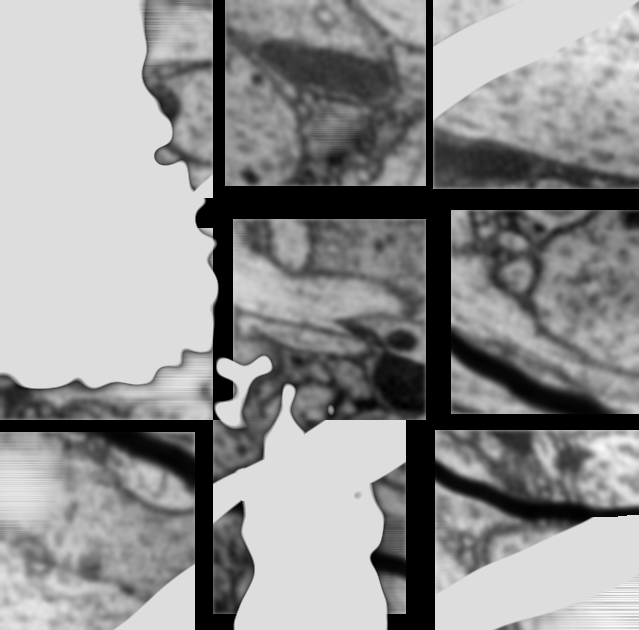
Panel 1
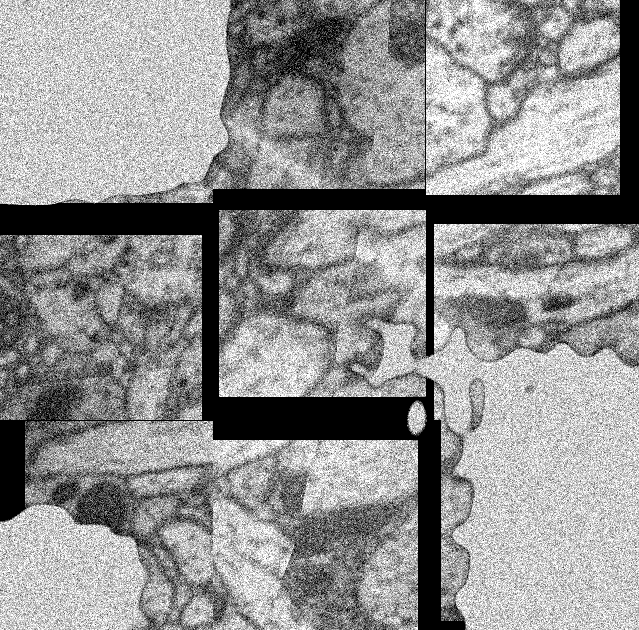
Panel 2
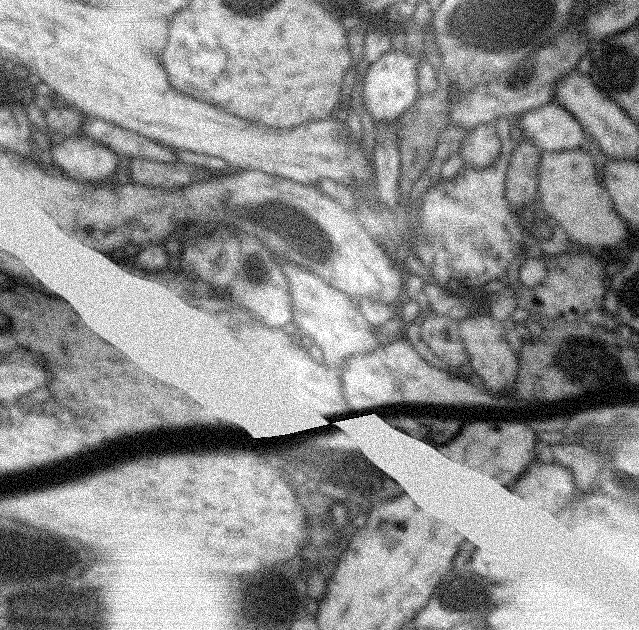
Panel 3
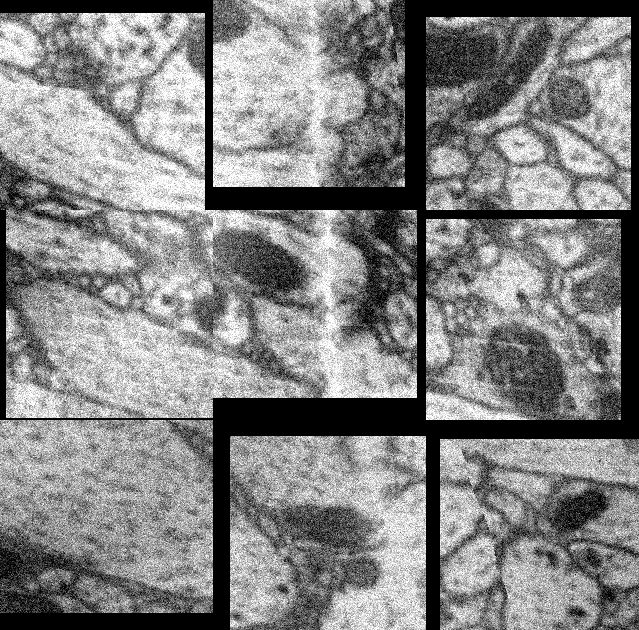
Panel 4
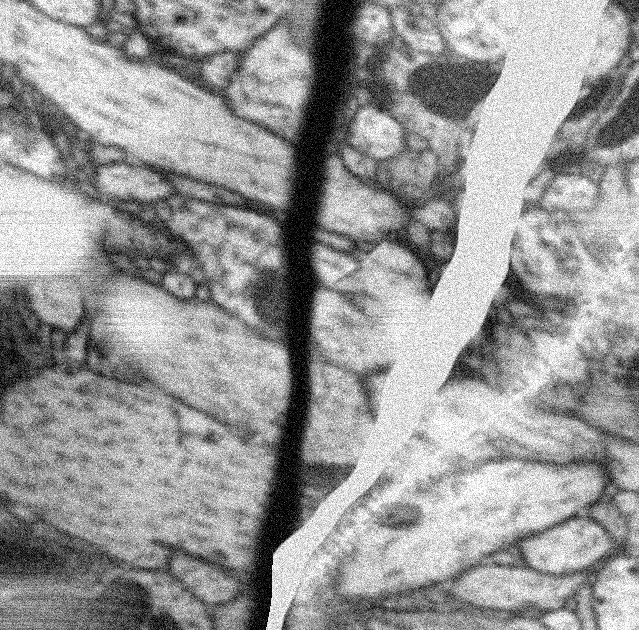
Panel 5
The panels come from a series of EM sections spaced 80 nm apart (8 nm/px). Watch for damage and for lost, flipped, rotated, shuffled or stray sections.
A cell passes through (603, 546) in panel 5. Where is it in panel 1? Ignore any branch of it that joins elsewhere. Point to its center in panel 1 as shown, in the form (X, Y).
(301, 414)

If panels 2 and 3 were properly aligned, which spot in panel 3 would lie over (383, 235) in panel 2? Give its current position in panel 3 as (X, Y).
(297, 179)

